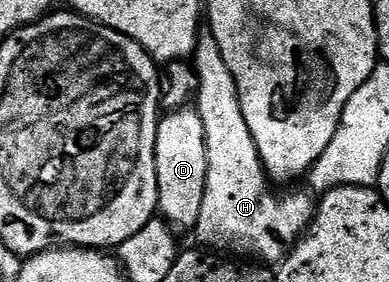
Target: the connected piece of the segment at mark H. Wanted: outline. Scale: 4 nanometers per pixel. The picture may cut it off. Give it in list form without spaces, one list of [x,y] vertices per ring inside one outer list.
[[[198,30],[197,44],[191,56],[191,68],[197,77],[195,110],[203,121],[207,141],[207,189],[203,197],[203,209],[199,209],[199,221],[195,228],[197,239],[201,243],[206,243],[201,245],[213,253],[224,253],[226,256],[240,257],[245,261],[256,261],[261,265],[280,264],[290,248],[313,222],[314,196],[304,195],[301,191],[289,191],[286,195],[276,195],[275,192],[269,191],[271,180],[265,174],[265,166],[261,163],[257,146],[251,137],[251,129],[247,129],[247,121],[239,105],[235,77],[231,77],[231,69],[227,69],[227,61],[223,61],[219,41],[215,41],[212,31]]]

